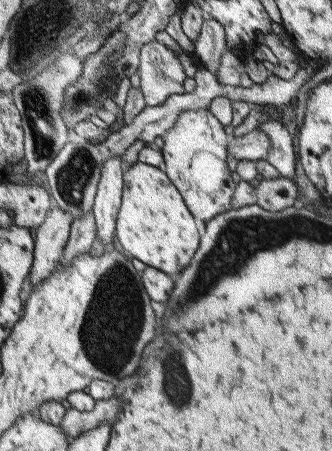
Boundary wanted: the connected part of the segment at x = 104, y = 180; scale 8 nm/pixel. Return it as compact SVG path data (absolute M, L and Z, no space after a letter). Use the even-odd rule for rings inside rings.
M114 155L104 162L92 208L96 220L96 236L105 247L118 246L116 220L122 203L124 186L121 156Z

